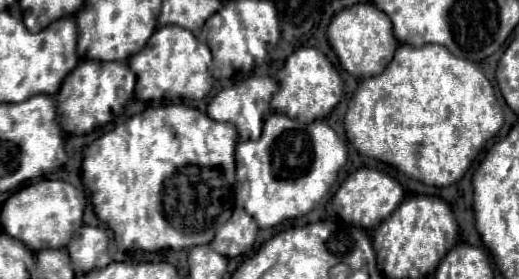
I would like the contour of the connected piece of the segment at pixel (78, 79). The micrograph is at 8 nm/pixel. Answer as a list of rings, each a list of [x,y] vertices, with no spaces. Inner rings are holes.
[[[94,60],[79,62],[77,68],[63,80],[57,96],[57,122],[71,135],[83,135],[103,126],[134,96],[136,76],[130,68],[117,61],[101,63]]]

